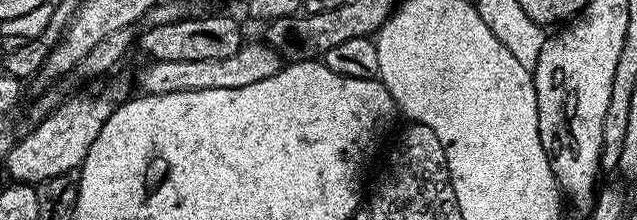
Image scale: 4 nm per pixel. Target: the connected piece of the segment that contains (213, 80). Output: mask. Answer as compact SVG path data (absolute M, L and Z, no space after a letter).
M244 43L238 54L230 54L230 58L202 58L198 62L157 60L145 63L145 68L140 72L139 91L158 96L186 90L238 90L238 86L250 86L254 82L277 76L282 67L280 53L269 48L267 43L259 43Z

